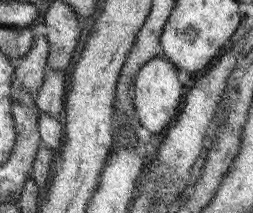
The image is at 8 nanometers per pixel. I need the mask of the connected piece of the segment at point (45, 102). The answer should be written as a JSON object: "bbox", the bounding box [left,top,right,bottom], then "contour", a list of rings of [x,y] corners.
{"bbox":[35,68,66,119],"contour":[[[49,68],[42,87],[36,92],[35,103],[42,113],[62,119],[64,116],[64,99],[66,96],[66,71]]]}

